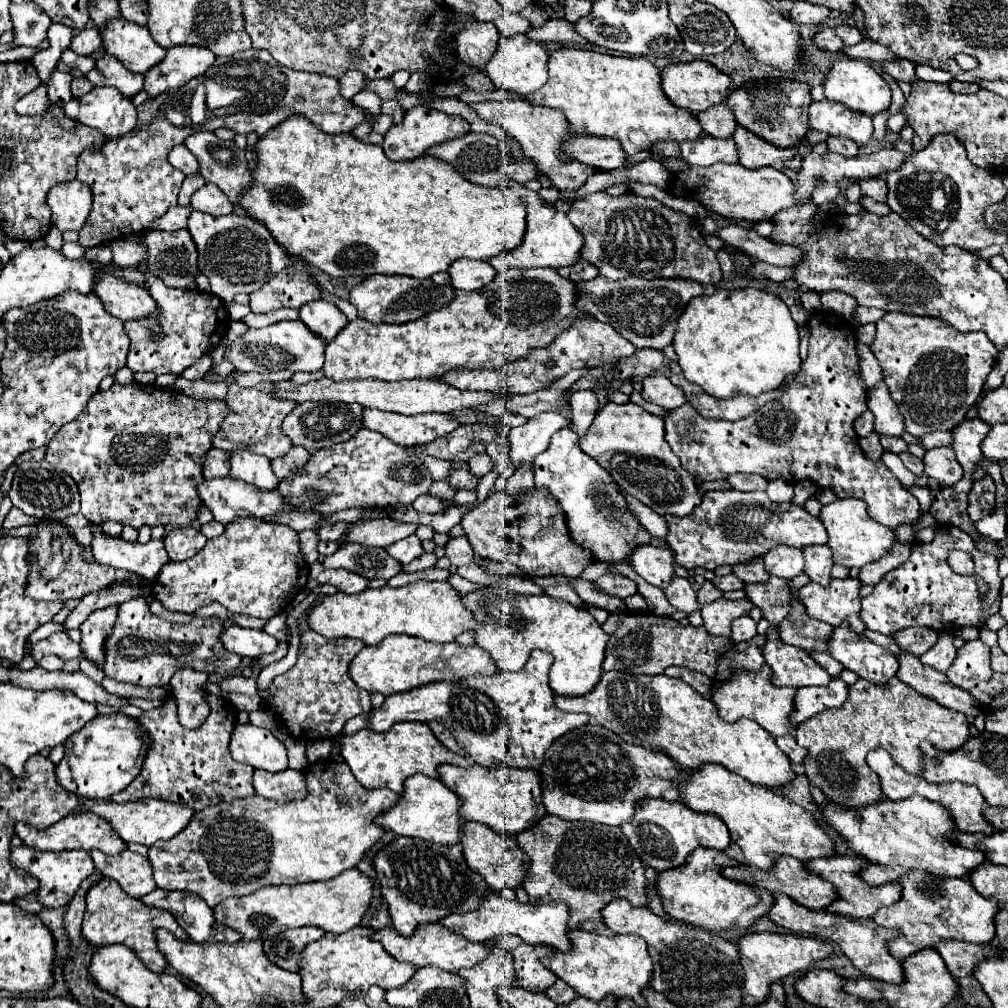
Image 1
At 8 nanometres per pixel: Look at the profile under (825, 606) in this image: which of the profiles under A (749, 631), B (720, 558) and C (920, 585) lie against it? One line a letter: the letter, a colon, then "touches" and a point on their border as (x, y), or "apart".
A: apart
B: apart
C: touches (861, 621)

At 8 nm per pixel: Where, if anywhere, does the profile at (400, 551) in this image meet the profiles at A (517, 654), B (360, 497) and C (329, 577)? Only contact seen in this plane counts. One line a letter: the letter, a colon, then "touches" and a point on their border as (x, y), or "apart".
A: apart
B: apart
C: apart

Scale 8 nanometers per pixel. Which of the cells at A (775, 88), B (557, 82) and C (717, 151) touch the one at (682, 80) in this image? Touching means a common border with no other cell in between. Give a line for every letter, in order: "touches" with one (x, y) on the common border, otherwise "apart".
A: touches (726, 94)
B: touches (670, 101)
C: apart

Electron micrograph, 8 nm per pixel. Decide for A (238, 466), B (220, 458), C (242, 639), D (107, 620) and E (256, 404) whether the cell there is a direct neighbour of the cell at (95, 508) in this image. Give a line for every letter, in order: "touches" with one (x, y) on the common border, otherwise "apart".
A: apart
B: touches (202, 462)
C: apart
D: apart
E: touches (222, 421)

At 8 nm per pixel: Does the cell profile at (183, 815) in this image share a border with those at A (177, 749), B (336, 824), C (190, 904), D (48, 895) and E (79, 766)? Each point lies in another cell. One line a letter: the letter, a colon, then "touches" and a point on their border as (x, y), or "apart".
A: touches (156, 799)
B: touches (176, 834)
C: apart
D: apart
E: touches (100, 800)

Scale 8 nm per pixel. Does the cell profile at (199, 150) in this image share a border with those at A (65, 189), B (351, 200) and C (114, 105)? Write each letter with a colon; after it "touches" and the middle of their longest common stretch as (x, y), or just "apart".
A: apart
B: touches (245, 189)
C: apart

